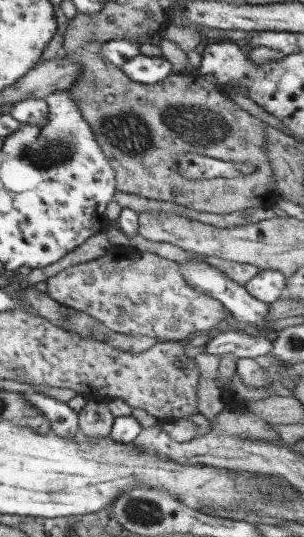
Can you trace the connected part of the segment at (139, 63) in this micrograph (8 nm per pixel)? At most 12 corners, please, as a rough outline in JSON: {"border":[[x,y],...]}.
{"border":[[139,54],[121,66],[143,85],[172,73],[165,56]]}

